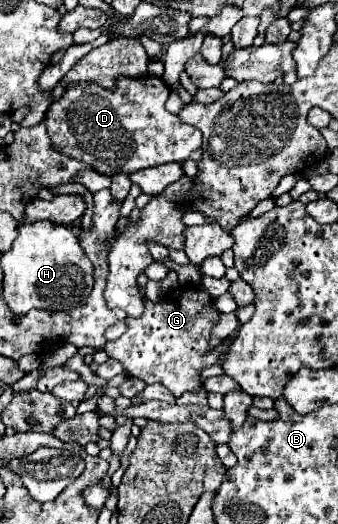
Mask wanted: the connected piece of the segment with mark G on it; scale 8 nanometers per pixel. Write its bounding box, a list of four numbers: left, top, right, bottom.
[104,287,226,397]

